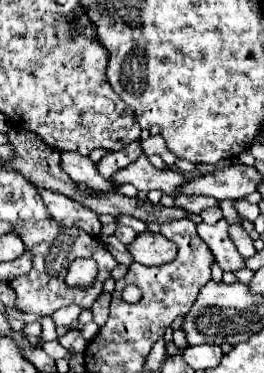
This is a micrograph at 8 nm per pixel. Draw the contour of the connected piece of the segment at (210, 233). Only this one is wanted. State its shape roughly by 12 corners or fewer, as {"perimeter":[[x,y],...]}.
{"perimeter":[[201,222],[197,232],[223,272],[245,268],[229,238],[229,222]]}

